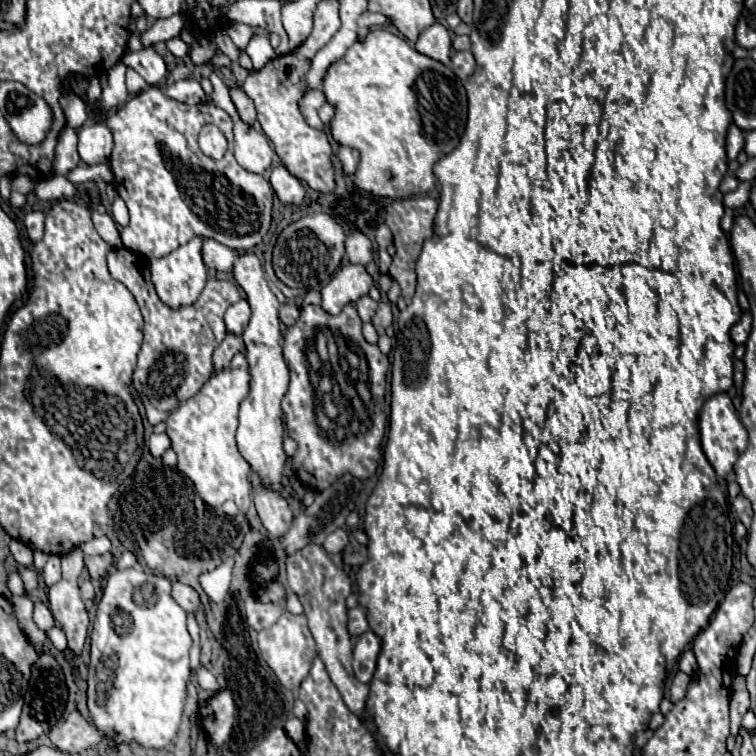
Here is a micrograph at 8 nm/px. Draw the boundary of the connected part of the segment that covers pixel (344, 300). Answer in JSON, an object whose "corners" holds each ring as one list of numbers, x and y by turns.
{"corners":[[344,264,332,280,322,288,322,308,328,314,338,314,346,304,354,304,360,296,366,296,372,278,364,266]]}

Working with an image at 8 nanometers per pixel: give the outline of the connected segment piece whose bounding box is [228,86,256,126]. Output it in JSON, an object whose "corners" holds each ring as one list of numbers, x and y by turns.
{"corners":[[232,86,232,88,228,88,228,92,230,92,230,98,232,98,232,102,234,102,234,106,236,106,242,122,248,124,248,126,252,126,254,120,256,120,254,102,244,94,244,90,240,86]]}

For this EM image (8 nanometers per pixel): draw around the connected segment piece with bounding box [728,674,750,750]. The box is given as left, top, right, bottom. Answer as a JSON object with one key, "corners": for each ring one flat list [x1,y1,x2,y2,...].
{"corners":[[736,676,732,680,732,694,730,694,730,736,728,736,728,750,734,748,734,738,740,730,740,722,742,722,742,716,746,714,750,706,750,700,748,700,748,690,746,690,746,682,744,682,744,676]]}

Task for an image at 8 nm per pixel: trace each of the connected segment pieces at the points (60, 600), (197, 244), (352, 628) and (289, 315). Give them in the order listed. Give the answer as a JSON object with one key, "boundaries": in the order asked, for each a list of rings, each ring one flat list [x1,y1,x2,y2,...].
{"boundaries":[[[76,546,62,556,62,580,48,590,50,610,68,636,68,648,80,656,88,636,88,612,80,596,78,578,84,570,82,550]],[[196,236,190,242,186,242,184,246,180,246,178,250,170,252,164,258,152,260,150,262,150,272,152,272,152,282,156,286,156,292,160,294,162,302,166,302,168,306,186,306,196,302,196,298,200,296,200,292,204,290,206,284,206,266,202,260,202,244,204,244,204,236]],[[356,606,348,612,348,632,350,632,350,636,360,636,360,634,368,632,366,610,362,606]],[[284,304,284,306,280,308,280,320,282,320,284,326,292,326,292,324,298,320,298,316,300,316,300,310,298,310,296,306]]]}

